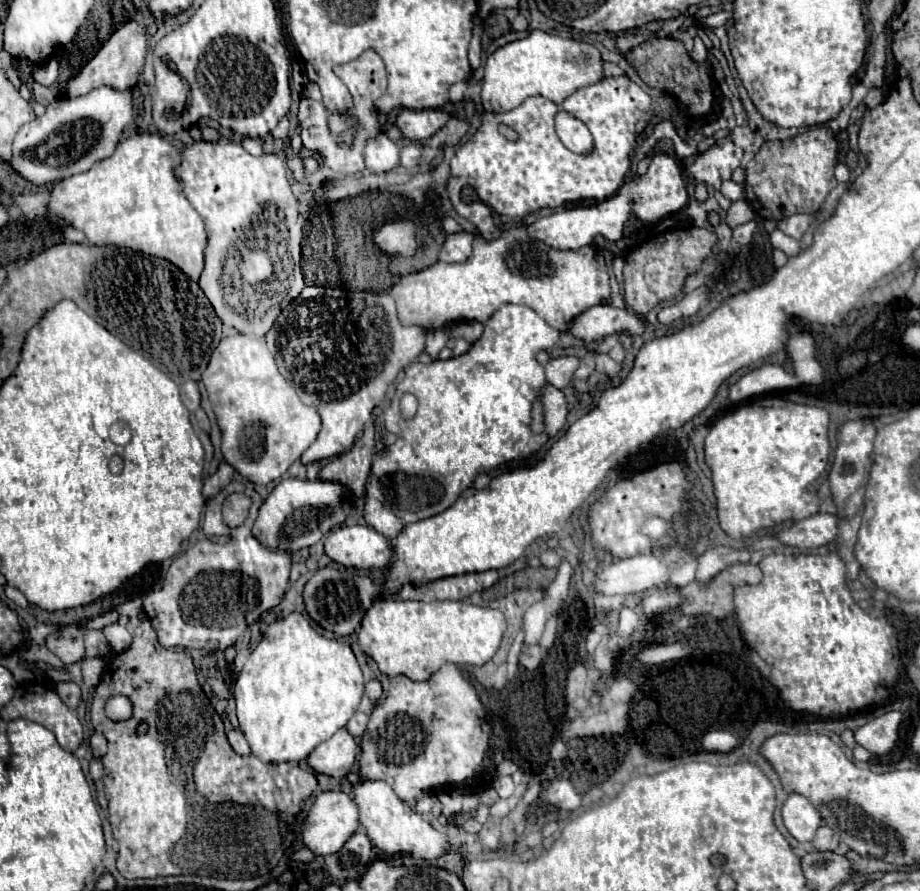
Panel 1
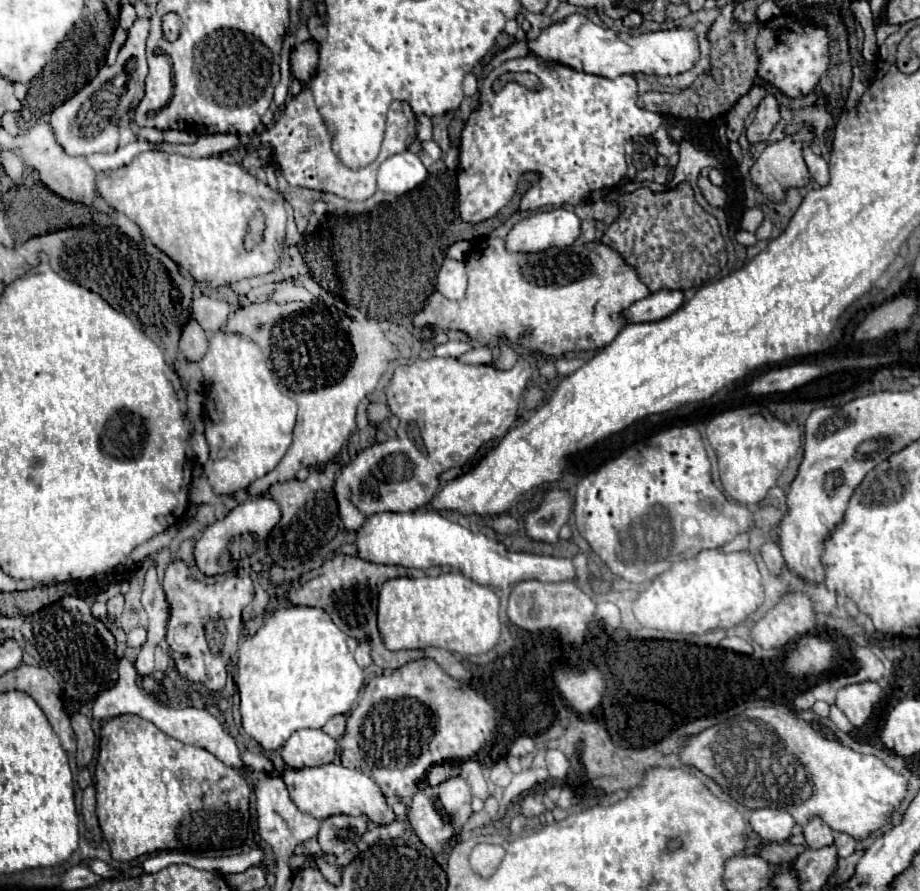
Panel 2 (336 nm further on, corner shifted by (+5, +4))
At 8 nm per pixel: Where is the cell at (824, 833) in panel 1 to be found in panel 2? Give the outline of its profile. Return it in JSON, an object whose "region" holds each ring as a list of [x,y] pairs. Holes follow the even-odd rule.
{"region":[[[812,818],[804,826],[804,838],[806,838],[806,844],[810,848],[824,848],[824,846],[834,842],[830,826],[824,820],[820,820],[820,818]]]}

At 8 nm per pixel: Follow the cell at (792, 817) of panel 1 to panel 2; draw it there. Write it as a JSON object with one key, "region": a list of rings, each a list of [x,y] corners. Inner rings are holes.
{"region":[[[758,808],[750,816],[750,826],[754,828],[754,832],[758,832],[760,838],[778,844],[786,842],[792,836],[794,824],[794,818],[778,808]]]}

